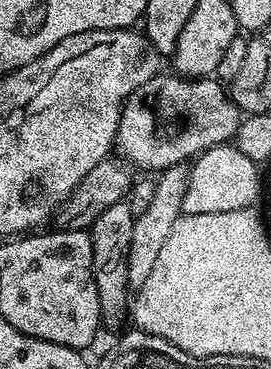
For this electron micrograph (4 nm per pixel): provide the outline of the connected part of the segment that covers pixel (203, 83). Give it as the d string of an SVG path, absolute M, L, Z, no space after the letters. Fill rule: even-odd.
M159 74L144 82L144 86L137 88L122 107L120 126L116 130L116 152L135 169L142 168L138 170L149 170L157 174L164 168L171 168L174 164L183 164L207 152L209 148L215 148L217 144L233 141L239 123L240 113L234 104L234 99L217 79Z

